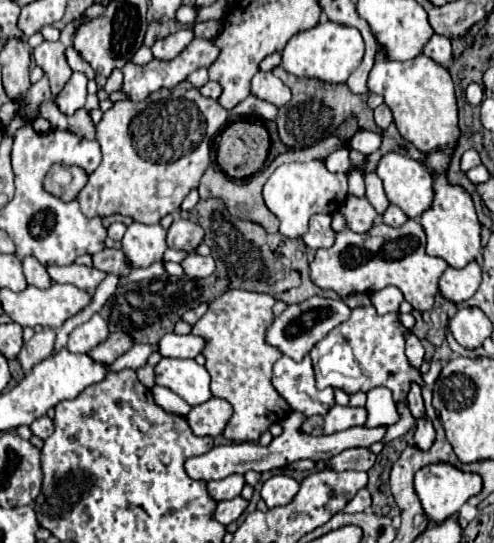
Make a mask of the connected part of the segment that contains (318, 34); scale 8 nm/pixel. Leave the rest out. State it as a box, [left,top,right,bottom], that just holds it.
[282,21,364,83]

